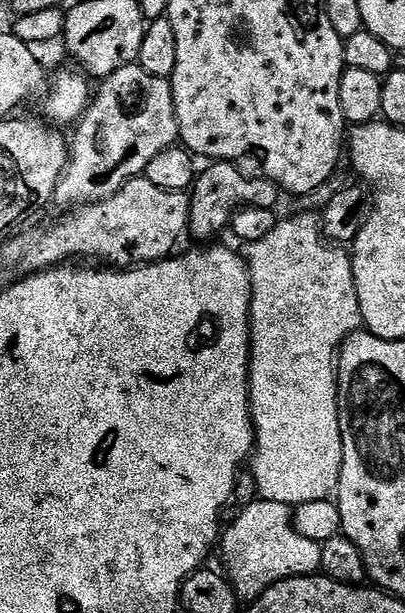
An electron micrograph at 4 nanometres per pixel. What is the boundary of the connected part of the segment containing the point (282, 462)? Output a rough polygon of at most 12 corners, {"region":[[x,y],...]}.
{"region":[[311,214],[241,253],[258,497],[328,500],[350,253]]}

